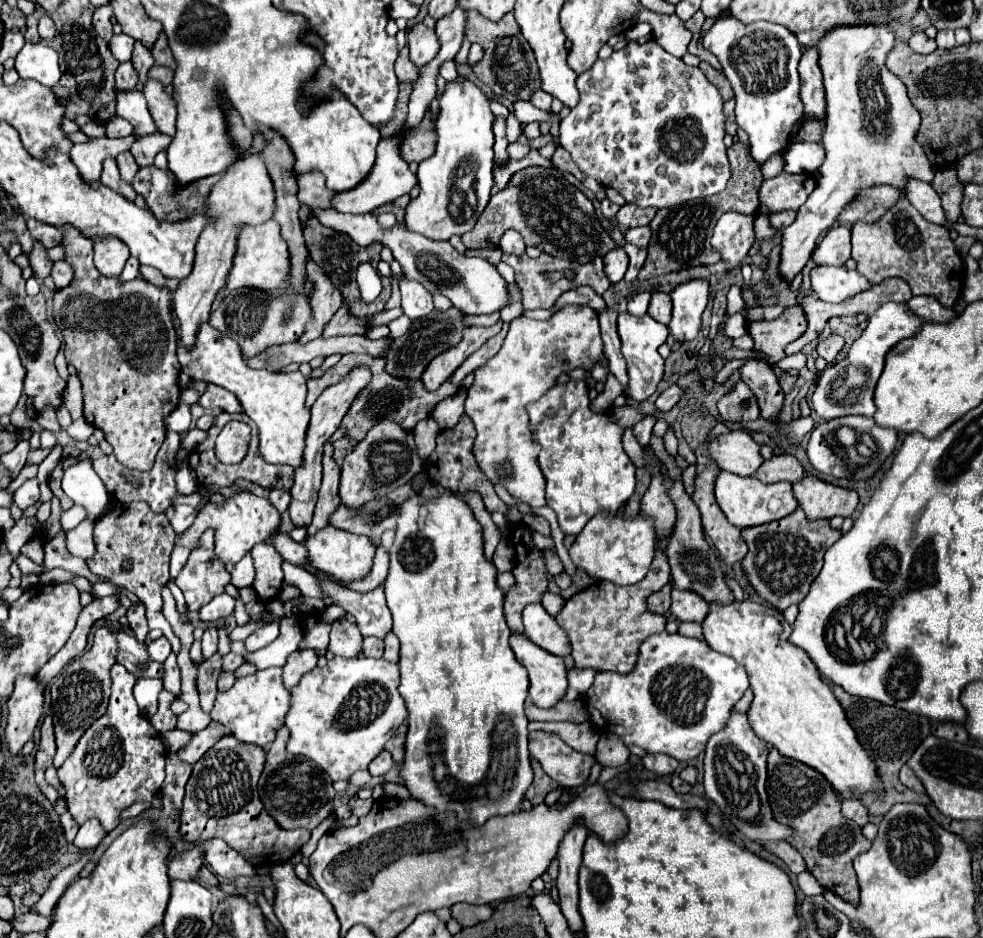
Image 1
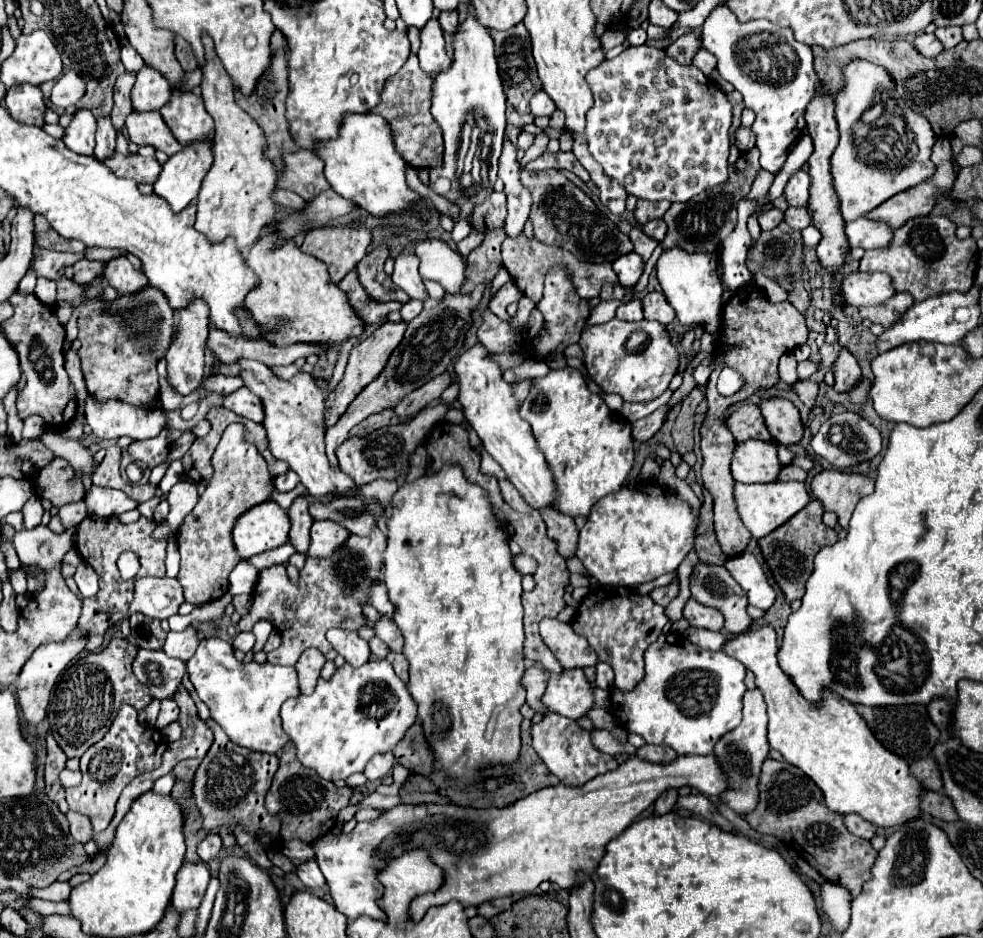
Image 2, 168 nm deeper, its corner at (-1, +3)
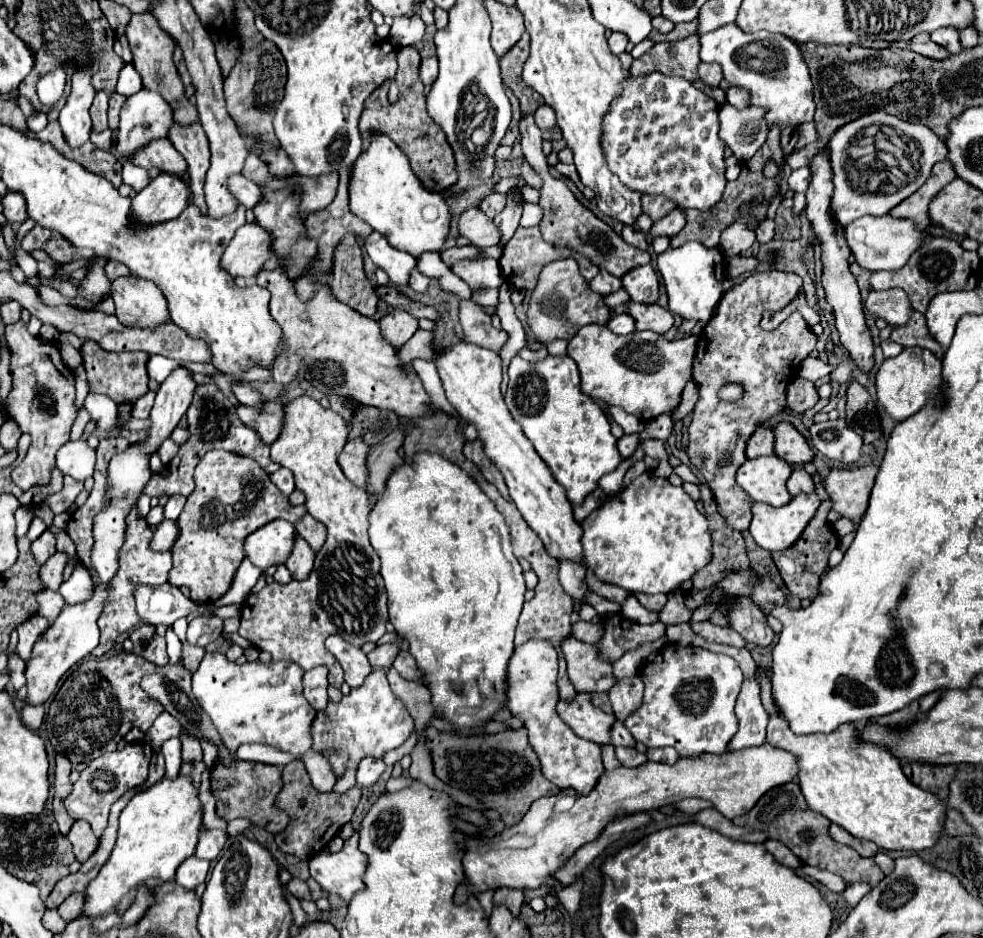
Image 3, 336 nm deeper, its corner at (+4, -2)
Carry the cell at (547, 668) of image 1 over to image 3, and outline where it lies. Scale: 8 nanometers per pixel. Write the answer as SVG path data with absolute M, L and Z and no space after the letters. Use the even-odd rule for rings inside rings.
M576 692L572 700L558 700L556 712L580 738L592 740L596 744L610 742L608 732L614 716L604 714L600 708L596 708L588 692Z

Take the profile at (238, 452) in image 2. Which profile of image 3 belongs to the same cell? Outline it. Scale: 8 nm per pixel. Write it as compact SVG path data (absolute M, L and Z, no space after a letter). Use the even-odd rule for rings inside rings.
M226 450L208 452L196 466L194 480L196 488L178 518L180 536L172 546L174 564L168 582L188 588L190 600L212 604L230 588L234 572L244 558L242 540L248 532L274 518L296 524L308 510L304 504L294 508L256 460Z

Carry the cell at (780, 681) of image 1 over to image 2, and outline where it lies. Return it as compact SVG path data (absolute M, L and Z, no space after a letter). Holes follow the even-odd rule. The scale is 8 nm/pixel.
M761 629L761 633L741 633L733 641L729 641L723 649L727 655L739 659L747 669L755 673L755 683L761 689L765 703L767 703L767 715L769 715L769 745L771 749L779 751L783 759L795 767L799 767L809 779L815 781L815 785L823 791L825 805L831 811L837 811L841 815L857 813L865 821L873 823L875 827L897 827L903 823L909 823L921 815L919 803L921 803L921 793L925 787L913 777L909 771L909 763L889 749L885 749L875 737L873 731L867 729L865 719L855 711L855 707L839 697L837 693L825 693L825 701L821 701L821 707L813 707L799 689L793 685L793 681L781 671L777 663L777 641L775 641L775 631Z

